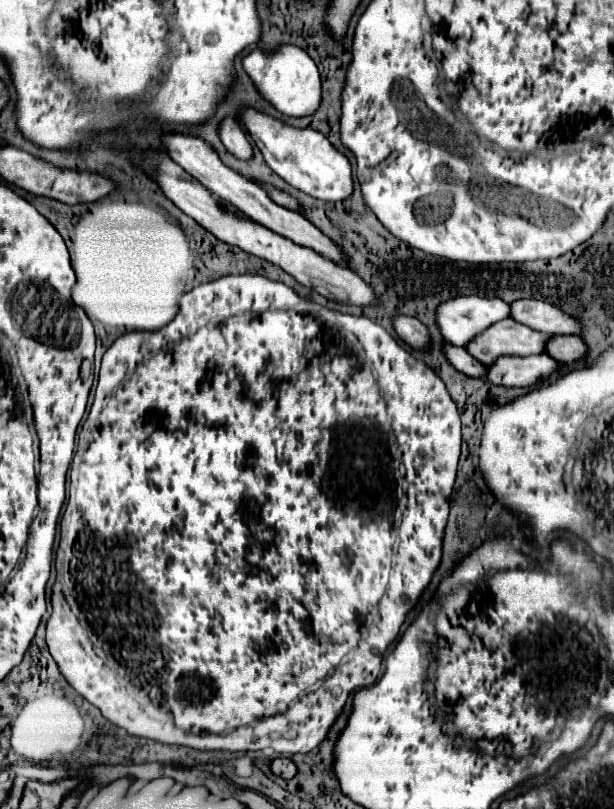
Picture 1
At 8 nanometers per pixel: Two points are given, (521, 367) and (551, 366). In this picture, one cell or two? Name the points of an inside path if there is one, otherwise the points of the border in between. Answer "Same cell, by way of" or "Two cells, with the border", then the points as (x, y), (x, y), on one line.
Same cell, by way of (536, 368)

